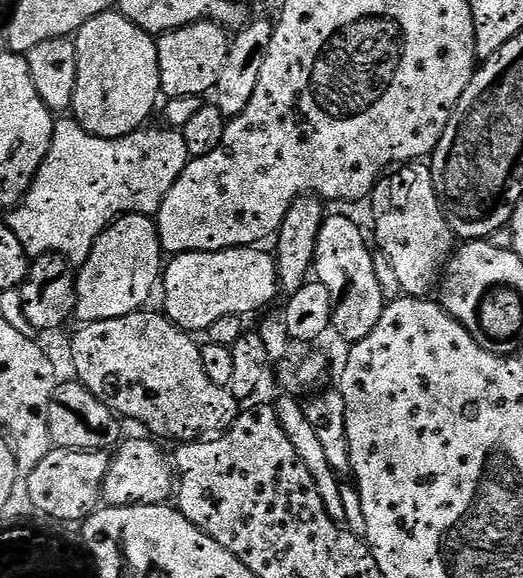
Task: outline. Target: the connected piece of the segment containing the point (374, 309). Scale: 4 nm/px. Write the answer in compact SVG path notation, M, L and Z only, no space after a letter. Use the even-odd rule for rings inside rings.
M328 216L317 239L313 273L329 291L331 324L334 332L339 332L340 339L346 343L365 339L365 335L377 327L385 308L385 298L375 270L375 253L370 247L358 223L347 217Z

